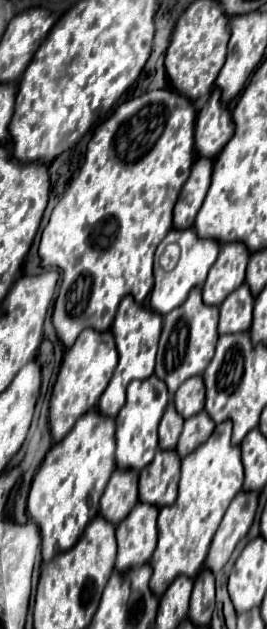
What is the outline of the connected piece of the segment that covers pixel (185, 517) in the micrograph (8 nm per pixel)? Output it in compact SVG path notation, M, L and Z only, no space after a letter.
M223 421L215 427L213 435L201 443L193 453L181 459L181 481L177 501L159 509L159 543L151 557L153 577L151 591L163 595L177 575L195 577L209 553L211 539L223 519L223 513L231 499L243 487L241 449L231 443L231 421Z

